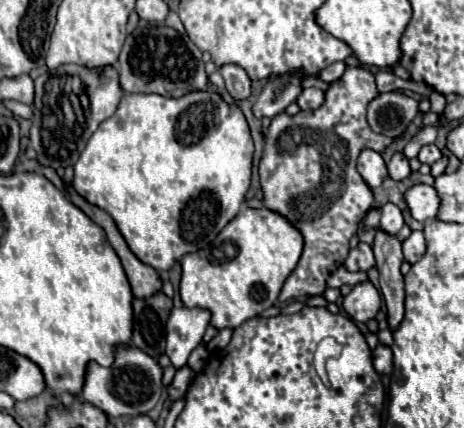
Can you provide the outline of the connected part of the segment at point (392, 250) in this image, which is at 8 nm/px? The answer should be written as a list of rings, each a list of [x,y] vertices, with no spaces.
[[[376,230],[376,240],[372,248],[376,268],[380,272],[380,290],[388,306],[388,324],[390,330],[396,330],[400,318],[404,318],[404,278],[400,272],[400,264],[404,262],[402,244],[396,236]]]

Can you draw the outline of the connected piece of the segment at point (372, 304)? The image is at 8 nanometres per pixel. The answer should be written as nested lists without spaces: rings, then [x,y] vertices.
[[[360,282],[344,298],[344,310],[354,322],[368,322],[380,310],[380,292],[372,282]]]

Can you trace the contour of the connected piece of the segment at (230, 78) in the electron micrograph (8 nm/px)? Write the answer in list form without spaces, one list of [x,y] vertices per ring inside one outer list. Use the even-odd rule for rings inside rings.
[[[224,64],[220,66],[220,74],[234,100],[242,100],[250,96],[250,78],[244,72],[244,68],[240,68],[238,64]]]

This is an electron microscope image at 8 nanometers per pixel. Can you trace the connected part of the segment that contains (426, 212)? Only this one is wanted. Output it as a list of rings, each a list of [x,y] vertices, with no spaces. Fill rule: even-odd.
[[[416,184],[416,186],[408,188],[404,192],[404,200],[406,200],[406,206],[408,206],[412,218],[418,222],[432,220],[436,216],[438,204],[440,204],[440,200],[436,198],[436,190],[428,184]]]

